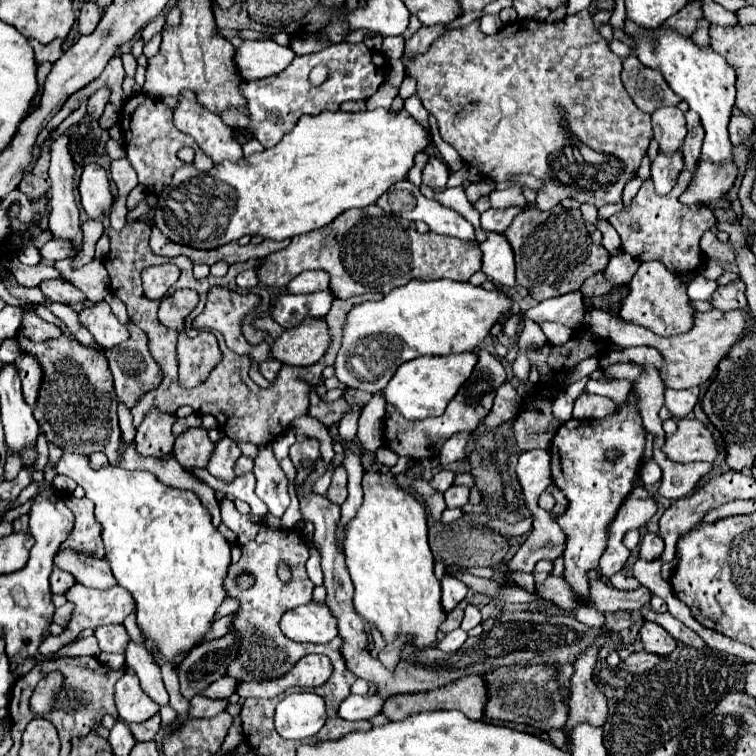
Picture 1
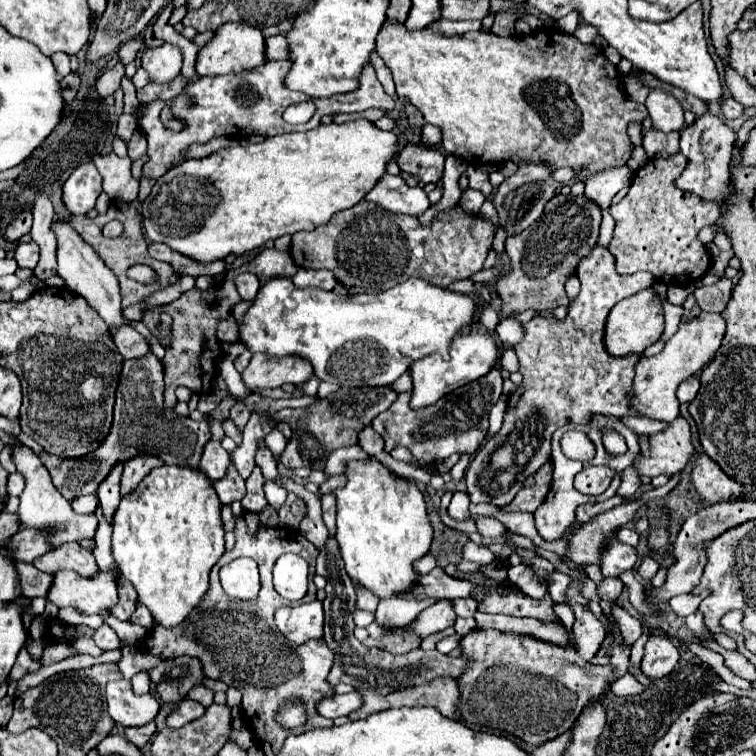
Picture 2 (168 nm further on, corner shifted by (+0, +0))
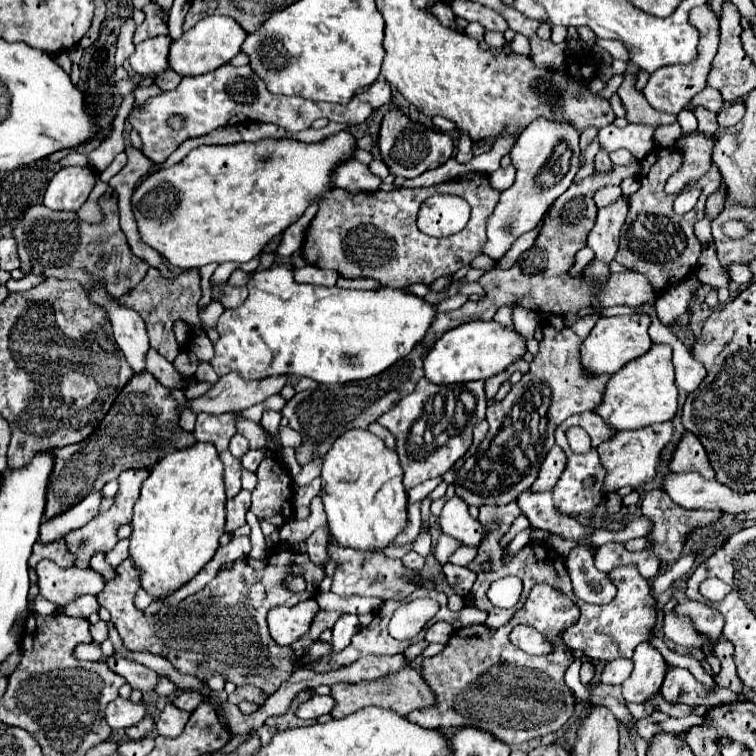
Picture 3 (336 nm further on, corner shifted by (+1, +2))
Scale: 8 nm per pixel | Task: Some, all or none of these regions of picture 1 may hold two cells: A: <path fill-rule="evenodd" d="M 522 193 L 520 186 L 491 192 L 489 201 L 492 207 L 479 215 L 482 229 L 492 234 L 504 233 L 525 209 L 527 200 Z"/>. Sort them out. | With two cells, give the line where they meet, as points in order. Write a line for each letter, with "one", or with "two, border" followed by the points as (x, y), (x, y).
A: two, border (490, 207), (499, 208), (516, 205), (521, 209)

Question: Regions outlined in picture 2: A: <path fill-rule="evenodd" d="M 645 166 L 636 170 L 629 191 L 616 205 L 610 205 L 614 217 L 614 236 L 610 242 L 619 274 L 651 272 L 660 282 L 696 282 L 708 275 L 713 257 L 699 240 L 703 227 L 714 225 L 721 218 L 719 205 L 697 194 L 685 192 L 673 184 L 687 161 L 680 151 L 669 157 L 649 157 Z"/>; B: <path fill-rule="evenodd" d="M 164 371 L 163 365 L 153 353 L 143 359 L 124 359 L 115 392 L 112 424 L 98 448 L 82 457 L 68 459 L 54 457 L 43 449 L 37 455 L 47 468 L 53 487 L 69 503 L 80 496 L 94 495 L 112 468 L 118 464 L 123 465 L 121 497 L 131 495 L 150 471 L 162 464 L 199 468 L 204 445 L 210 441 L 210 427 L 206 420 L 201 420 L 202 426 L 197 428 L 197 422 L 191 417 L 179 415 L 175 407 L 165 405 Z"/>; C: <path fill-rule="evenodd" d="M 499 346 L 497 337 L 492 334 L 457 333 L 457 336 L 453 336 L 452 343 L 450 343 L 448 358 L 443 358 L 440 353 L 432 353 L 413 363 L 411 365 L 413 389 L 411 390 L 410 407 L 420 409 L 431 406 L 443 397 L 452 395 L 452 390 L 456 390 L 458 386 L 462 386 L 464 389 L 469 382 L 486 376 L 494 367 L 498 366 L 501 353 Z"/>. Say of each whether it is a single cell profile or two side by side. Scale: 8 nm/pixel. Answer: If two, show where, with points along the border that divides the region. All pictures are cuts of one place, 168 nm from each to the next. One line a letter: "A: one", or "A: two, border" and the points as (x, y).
A: one
B: two, border (162, 463), (154, 455), (142, 454), (122, 464)
C: one

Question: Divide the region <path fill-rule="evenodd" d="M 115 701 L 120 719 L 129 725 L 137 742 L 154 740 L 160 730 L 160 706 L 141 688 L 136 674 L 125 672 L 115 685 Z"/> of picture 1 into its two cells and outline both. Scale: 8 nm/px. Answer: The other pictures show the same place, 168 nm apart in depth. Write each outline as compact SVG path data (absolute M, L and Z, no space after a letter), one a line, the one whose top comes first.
M125 672L115 685L115 701L120 719L126 724L145 722L159 714L160 706L141 688L136 674Z
M155 714L155 716L151 716L145 722L133 723L129 725L129 730L132 732L133 738L137 740L137 742L148 742L154 740L156 734L158 734L158 730L160 730L160 716L159 714Z

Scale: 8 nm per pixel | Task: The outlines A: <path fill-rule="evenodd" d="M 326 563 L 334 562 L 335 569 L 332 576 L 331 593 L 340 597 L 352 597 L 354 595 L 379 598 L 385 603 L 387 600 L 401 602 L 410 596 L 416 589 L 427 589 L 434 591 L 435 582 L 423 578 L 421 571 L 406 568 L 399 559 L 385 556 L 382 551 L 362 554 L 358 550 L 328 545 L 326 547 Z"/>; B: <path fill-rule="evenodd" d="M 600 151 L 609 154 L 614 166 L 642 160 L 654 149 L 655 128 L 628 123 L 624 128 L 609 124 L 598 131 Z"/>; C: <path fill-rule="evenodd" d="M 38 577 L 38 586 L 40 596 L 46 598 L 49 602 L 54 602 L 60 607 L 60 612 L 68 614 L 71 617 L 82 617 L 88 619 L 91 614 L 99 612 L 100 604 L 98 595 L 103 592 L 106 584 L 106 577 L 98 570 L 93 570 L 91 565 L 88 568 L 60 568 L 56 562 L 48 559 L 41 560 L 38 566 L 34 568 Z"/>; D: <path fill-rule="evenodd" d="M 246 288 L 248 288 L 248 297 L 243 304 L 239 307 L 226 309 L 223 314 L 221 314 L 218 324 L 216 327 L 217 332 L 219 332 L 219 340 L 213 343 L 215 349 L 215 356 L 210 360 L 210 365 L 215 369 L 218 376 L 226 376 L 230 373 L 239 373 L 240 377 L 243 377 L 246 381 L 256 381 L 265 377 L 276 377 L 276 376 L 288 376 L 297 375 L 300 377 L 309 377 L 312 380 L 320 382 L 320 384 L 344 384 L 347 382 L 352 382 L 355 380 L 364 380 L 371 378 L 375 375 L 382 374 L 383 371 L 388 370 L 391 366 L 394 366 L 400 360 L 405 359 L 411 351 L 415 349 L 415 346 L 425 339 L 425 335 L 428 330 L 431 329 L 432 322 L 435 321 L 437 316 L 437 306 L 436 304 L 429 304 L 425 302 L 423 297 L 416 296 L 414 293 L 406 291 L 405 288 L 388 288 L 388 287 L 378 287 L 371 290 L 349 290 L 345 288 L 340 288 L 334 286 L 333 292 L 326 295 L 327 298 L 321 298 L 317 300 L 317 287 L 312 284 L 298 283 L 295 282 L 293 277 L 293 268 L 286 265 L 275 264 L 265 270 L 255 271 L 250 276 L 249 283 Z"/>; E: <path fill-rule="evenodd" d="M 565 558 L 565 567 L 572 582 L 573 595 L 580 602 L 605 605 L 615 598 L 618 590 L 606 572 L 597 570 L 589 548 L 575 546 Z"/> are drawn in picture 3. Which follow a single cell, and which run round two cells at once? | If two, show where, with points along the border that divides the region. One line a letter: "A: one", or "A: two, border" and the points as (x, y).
A: one
B: two, border (609, 154), (616, 149), (625, 147), (639, 159)
C: two, border (97, 597), (92, 594), (82, 595), (60, 607)
D: one
E: one

